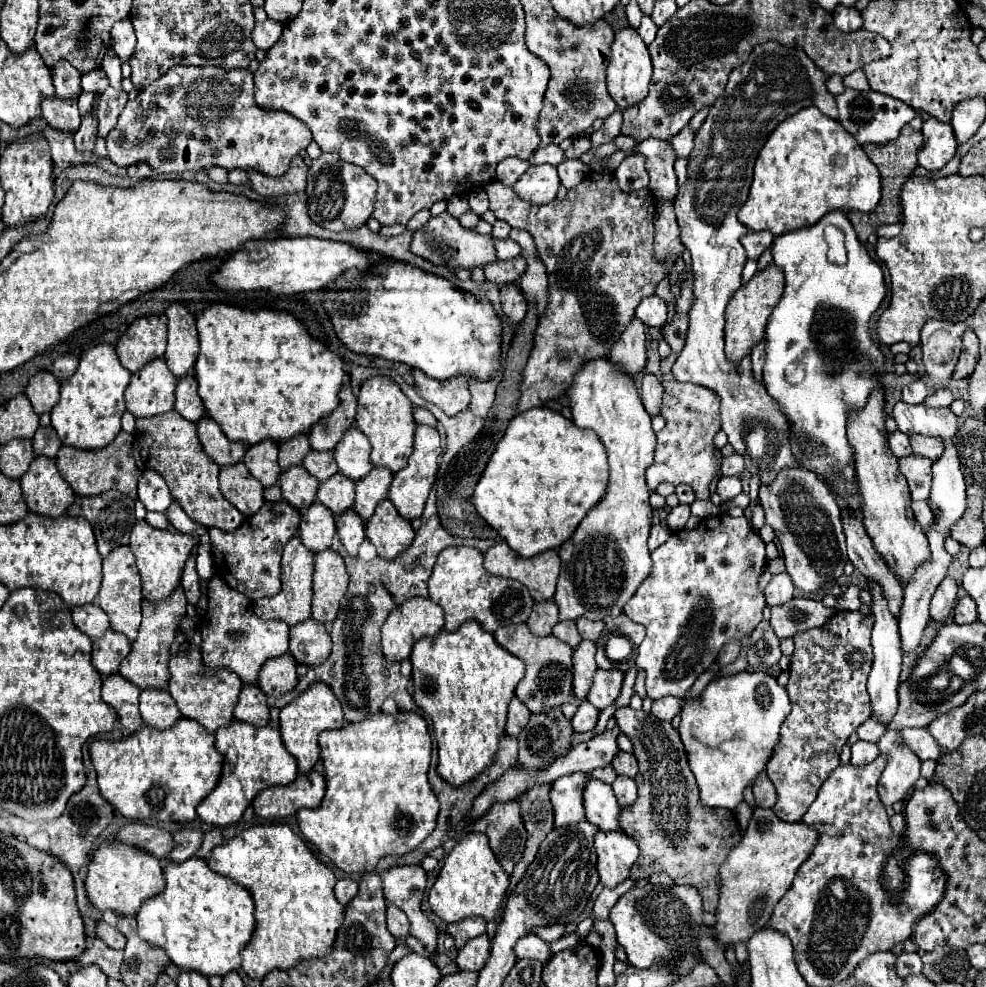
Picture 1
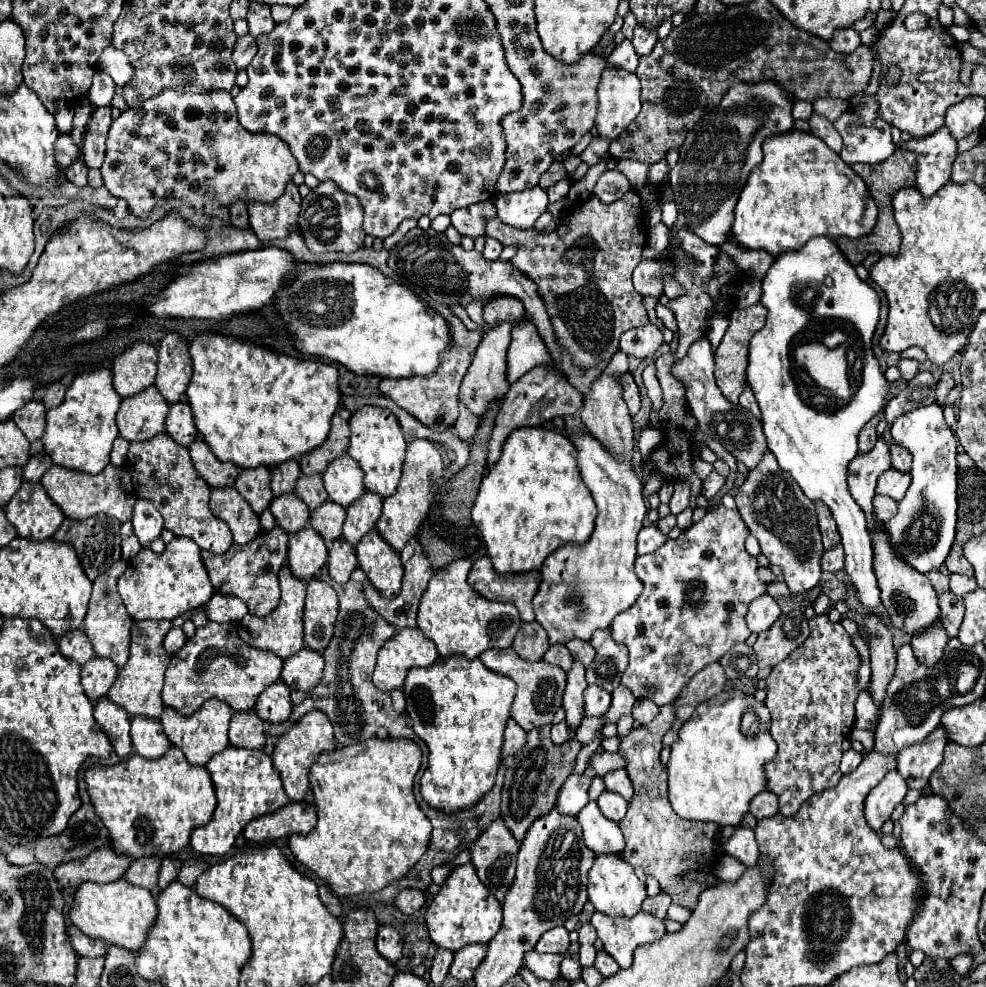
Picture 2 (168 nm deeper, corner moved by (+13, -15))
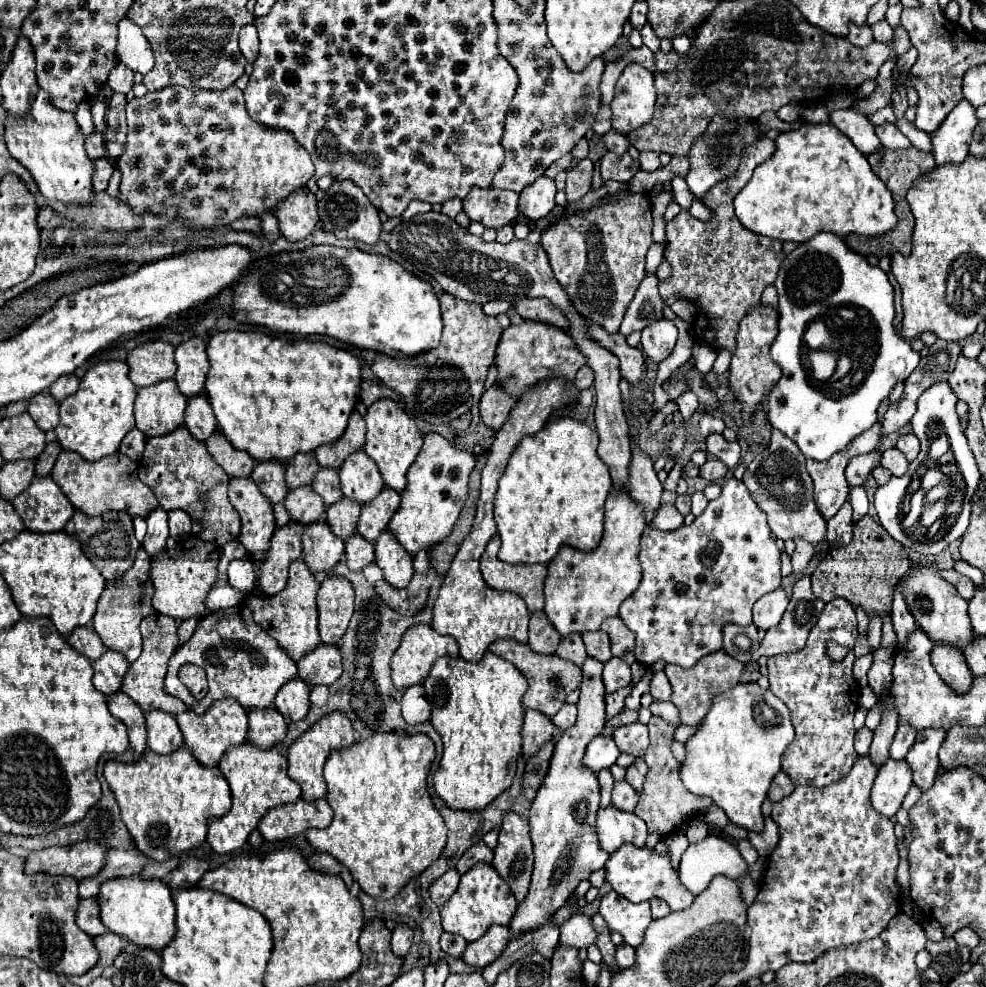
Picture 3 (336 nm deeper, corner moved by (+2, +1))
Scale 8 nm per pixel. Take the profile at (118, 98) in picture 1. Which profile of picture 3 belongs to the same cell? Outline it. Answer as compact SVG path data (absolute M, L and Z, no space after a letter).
M112 94L108 100L108 110L106 110L106 132L104 132L104 142L110 158L118 158L122 154L124 142L126 142L126 116L124 116L124 106L126 106L126 96L124 94Z

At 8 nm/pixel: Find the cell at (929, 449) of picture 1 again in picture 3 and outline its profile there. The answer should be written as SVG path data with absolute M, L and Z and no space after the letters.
M910 432L910 434L904 434L904 436L898 438L896 448L898 448L900 452L904 452L906 458L912 462L912 460L916 460L916 456L920 454L920 440L916 438L916 434Z

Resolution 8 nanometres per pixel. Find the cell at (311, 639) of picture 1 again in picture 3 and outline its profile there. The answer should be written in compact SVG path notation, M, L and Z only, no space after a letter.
M320 642L312 652L298 660L298 678L306 684L326 684L330 686L342 674L342 658L340 650L334 644Z

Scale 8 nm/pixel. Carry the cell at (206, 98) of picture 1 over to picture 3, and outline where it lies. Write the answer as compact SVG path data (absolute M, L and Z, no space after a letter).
M236 84L224 88L224 92L192 92L176 86L148 92L126 104L126 118L128 138L116 166L122 172L120 196L136 214L164 214L168 208L176 208L182 218L196 226L216 230L240 216L258 216L266 210L274 210L292 190L306 186L314 174L308 152L304 152L288 132L272 132L272 128L264 128L248 116L244 92Z

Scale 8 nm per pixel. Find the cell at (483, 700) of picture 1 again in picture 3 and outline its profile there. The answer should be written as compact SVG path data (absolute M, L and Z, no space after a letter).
M486 652L480 662L466 662L460 656L436 660L422 686L432 708L430 722L444 744L434 790L456 810L482 810L512 784L522 746L522 696L528 680L514 664Z

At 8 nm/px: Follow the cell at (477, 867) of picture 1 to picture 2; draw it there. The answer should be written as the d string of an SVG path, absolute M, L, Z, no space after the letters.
M465 864L465 866L459 866L453 870L447 884L431 900L425 920L427 920L431 940L439 948L457 952L467 944L477 944L477 942L487 944L499 932L503 912L501 912L501 904L495 900L495 896L491 896L491 892L485 888L485 884L477 878L473 864Z

